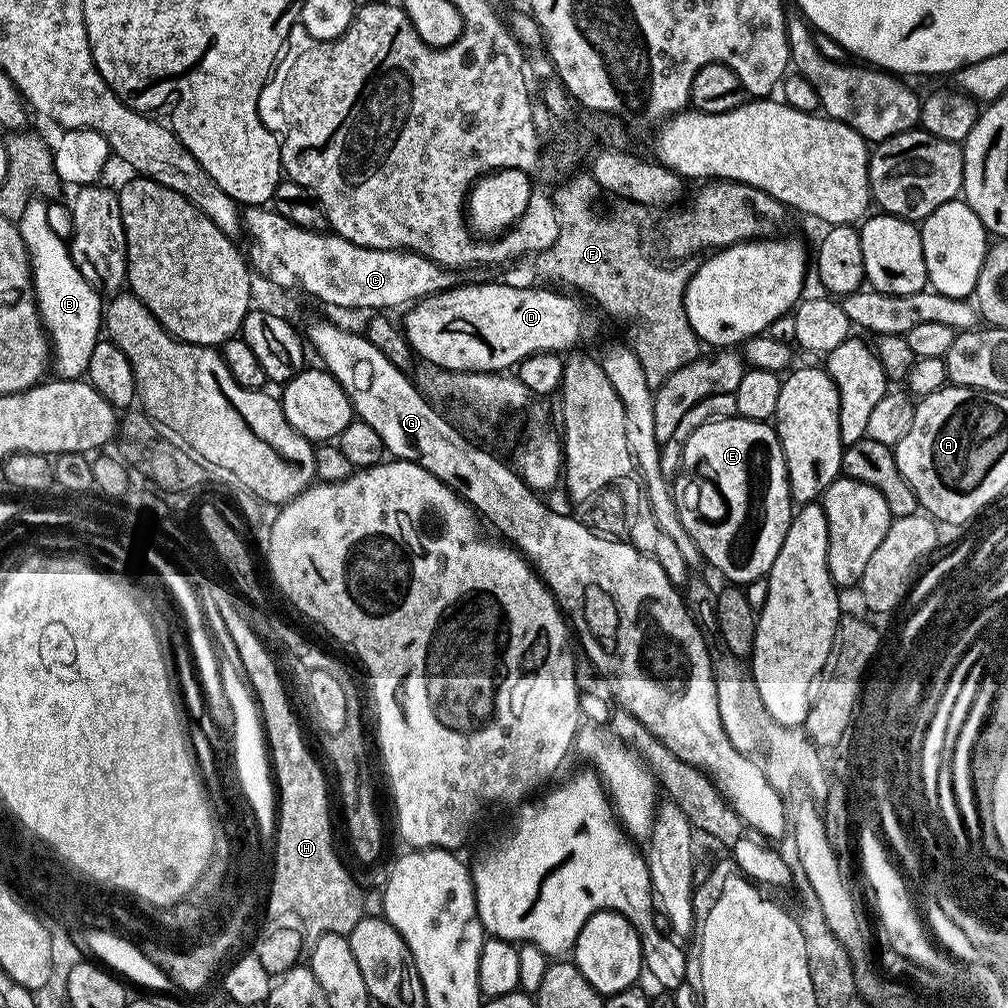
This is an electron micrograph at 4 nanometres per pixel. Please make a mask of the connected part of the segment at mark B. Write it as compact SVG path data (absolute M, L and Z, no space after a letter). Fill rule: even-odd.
M32 199L16 225L27 246L36 304L49 336L53 373L61 380L77 380L87 373L90 356L101 337L104 302L101 293L94 291L74 266L69 245L52 228L46 204L45 199Z

